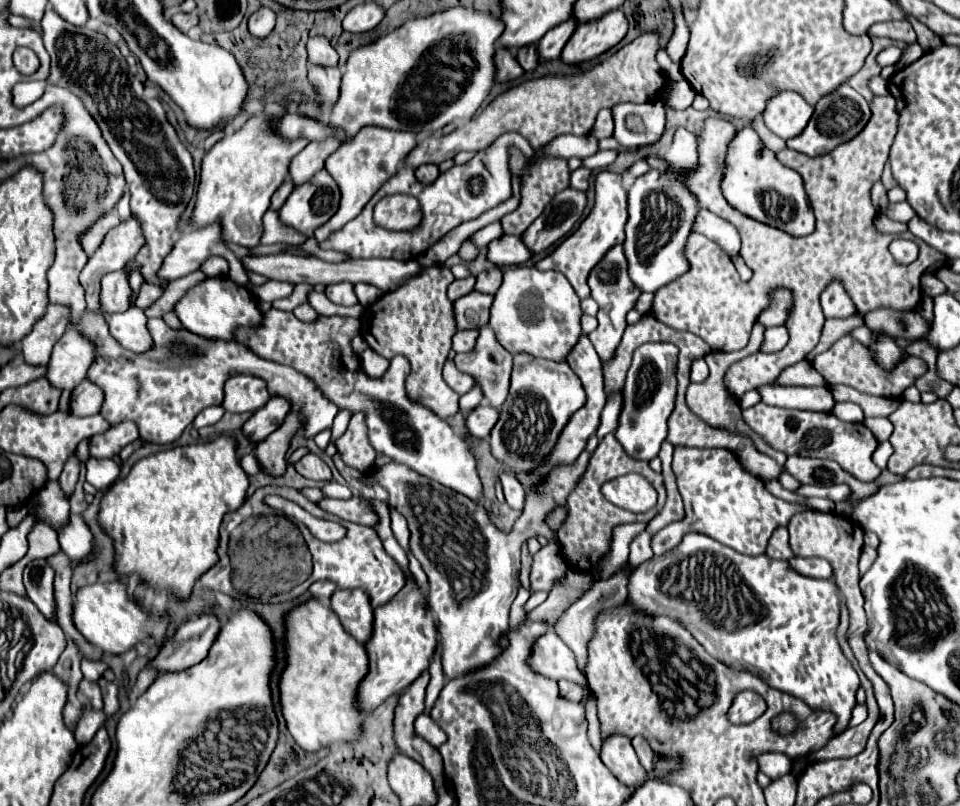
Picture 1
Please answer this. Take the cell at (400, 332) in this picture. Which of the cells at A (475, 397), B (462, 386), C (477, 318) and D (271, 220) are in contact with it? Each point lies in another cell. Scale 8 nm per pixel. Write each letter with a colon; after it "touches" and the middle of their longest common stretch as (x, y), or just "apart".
A: touches (458, 404)
B: touches (446, 382)
C: touches (453, 315)
D: apart

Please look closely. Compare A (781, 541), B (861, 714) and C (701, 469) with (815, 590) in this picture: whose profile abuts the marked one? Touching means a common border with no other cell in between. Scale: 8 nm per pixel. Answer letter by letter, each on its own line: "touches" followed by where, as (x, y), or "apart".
A: touches (774, 559)
B: touches (851, 716)
C: touches (735, 549)

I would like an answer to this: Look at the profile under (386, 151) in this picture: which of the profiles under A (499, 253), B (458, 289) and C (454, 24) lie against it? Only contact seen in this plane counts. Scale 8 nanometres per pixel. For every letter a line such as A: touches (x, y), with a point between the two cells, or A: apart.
A: apart
B: apart
C: touches (382, 127)

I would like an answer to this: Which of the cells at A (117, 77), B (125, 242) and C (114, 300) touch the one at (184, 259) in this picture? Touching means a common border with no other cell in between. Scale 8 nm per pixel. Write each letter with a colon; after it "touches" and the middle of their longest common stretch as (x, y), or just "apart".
A: touches (164, 256)
B: apart
C: apart

